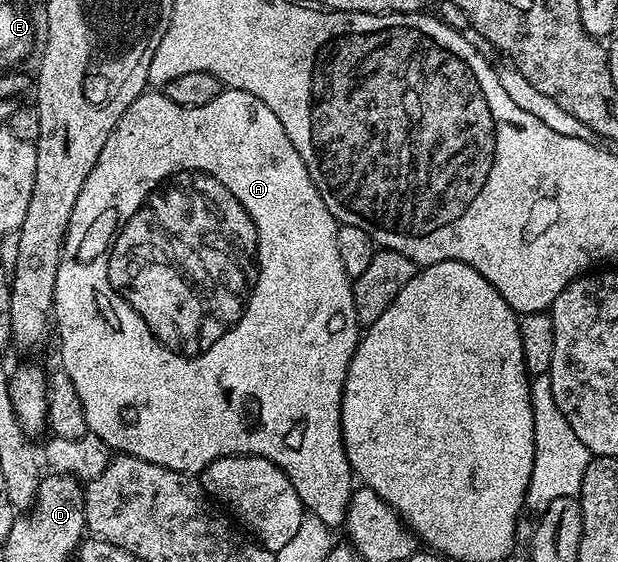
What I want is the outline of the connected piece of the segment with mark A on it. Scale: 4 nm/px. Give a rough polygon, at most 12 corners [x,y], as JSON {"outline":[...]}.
{"outline":[[246,91],[142,93],[51,315],[89,431],[355,490],[337,220]]}

